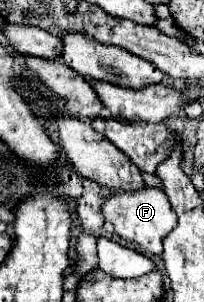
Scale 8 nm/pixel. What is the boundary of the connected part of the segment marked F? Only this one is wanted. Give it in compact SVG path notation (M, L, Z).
M140 187L136 191L116 191L112 197L104 201L104 219L114 225L114 231L128 239L134 241L142 247L146 253L162 253L162 241L164 237L176 227L176 213L172 211L172 205L168 203L168 197L162 189L158 187Z

